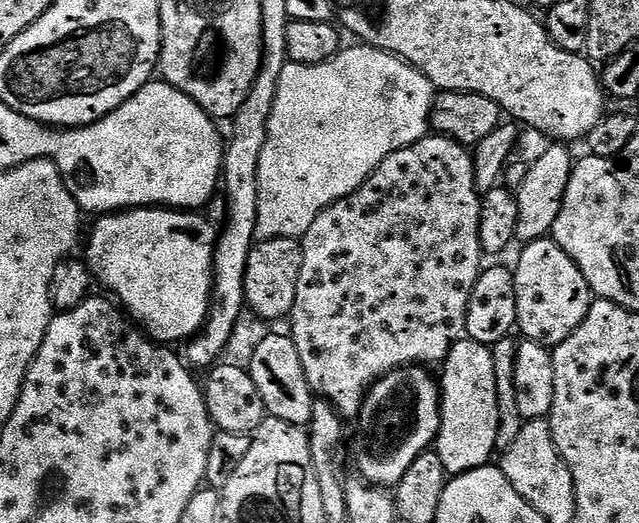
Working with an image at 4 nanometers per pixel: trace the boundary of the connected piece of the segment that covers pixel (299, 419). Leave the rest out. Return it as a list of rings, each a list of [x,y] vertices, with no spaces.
[[[288,334],[269,335],[257,343],[253,356],[247,362],[247,370],[263,396],[266,412],[279,421],[287,421],[296,427],[308,428],[312,421],[315,396],[307,381],[303,361],[299,361],[299,349]]]

